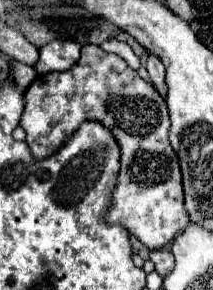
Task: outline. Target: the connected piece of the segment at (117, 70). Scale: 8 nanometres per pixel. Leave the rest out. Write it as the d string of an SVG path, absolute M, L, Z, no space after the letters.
M83 45L81 59L67 71L37 75L37 79L25 91L25 111L21 117L21 127L27 133L27 145L33 153L35 161L49 159L57 149L69 141L69 137L79 129L85 121L99 121L105 125L121 149L121 169L117 175L117 185L113 189L111 209L105 213L105 221L121 225L129 231L129 235L137 237L147 249L165 247L175 235L179 235L189 217L183 209L183 185L179 163L175 151L169 145L169 109L165 97L147 81L143 81L135 69L131 69L121 57L103 51L97 45Z

